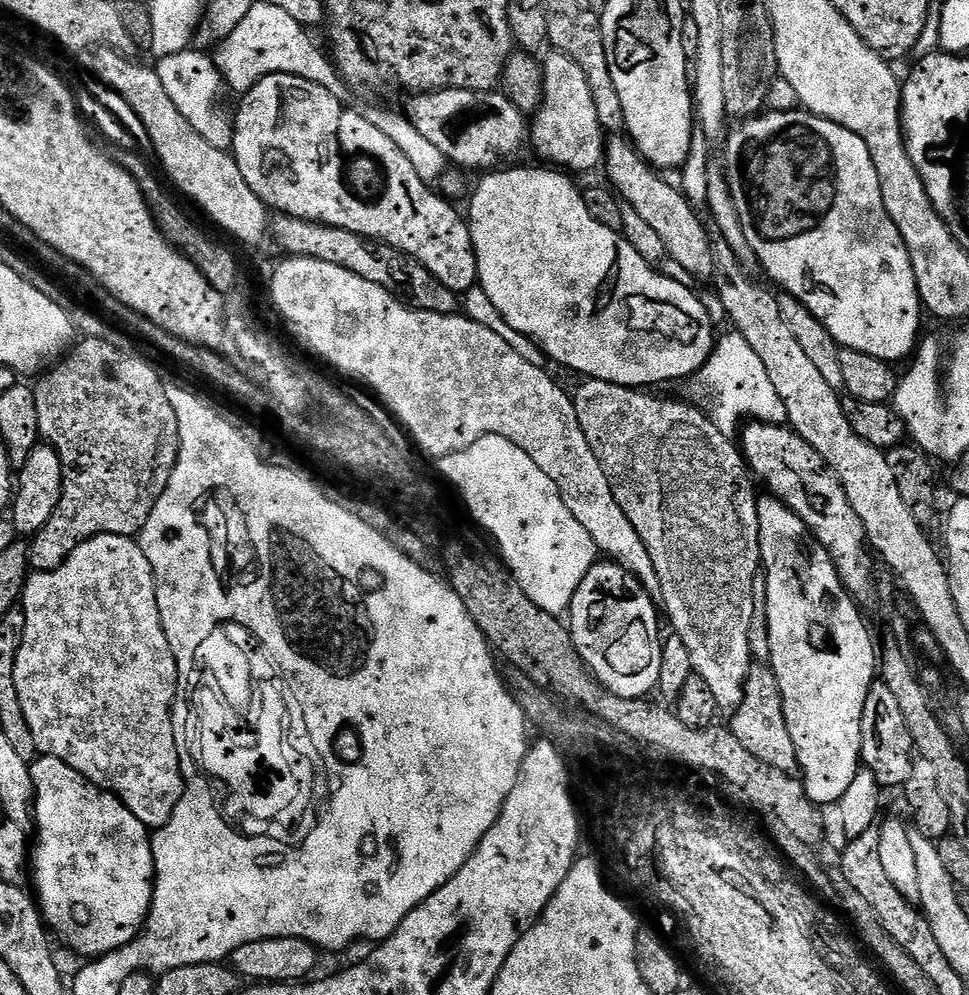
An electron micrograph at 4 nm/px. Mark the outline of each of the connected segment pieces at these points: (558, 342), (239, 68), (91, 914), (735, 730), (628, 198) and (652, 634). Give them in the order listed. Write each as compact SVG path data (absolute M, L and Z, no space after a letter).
M540 166L544 168L508 168L505 172L500 172L501 170L492 170L480 180L480 185L476 188L476 193L472 196L472 201L468 204L468 212L466 211L466 219L468 222L468 229L470 230L470 238L472 239L472 245L476 251L476 261L478 262L478 288L479 291L484 291L484 296L489 300L490 303L496 307L496 312L513 328L516 332L521 332L524 336L529 336L546 355L552 360L557 360L564 368L569 368L572 372L581 372L581 377L590 380L605 380L611 384L617 384L618 386L626 386L627 388L638 388L641 390L647 389L648 384L664 384L667 380L680 380L683 376L688 376L688 378L695 377L696 373L699 372L700 368L708 360L708 356L711 355L714 349L714 336L712 340L712 320L708 317L708 308L695 296L691 291L693 290L689 285L683 284L682 282L676 282L670 277L666 277L663 273L657 270L653 265L647 264L643 260L642 256L638 254L638 250L634 250L634 246L627 241L625 236L621 235L619 231L610 226L606 226L602 222L598 222L594 218L594 214L590 214L590 210L586 206L584 201L584 192L581 189L576 189L576 184L571 175L565 174L560 170L553 170L548 166Z
M266 2L253 3L250 14L242 18L234 34L230 34L230 38L223 40L215 49L216 69L220 71L223 83L227 87L229 84L237 94L250 91L259 80L270 74L294 74L330 90L334 98L347 101L350 95L348 85L341 79L331 59L325 53L323 56L319 46L308 36L311 36L309 29L294 22L286 10Z
M37 755L36 759L29 763L28 769L36 795L34 801L34 847L30 852L30 884L32 880L33 886L36 887L34 899L41 916L44 917L44 923L55 935L57 932L78 955L88 956L84 958L95 958L117 952L119 948L126 946L140 935L144 921L148 919L148 912L152 909L152 882L156 871L154 870L149 829L145 828L142 822L138 822L138 818L134 818L134 814L130 814L128 807L114 793L107 792L105 788L100 788L97 784L91 784L86 777L78 774L78 770L74 770L74 766L66 766L66 762L62 762L62 758Z
M756 666L749 671L748 680L744 683L744 697L731 716L730 730L738 738L738 742L742 742L746 750L750 750L750 754L762 758L762 762L783 772L797 771L794 742L790 739L784 717L784 699L780 696L778 678L772 673L771 667Z
M620 134L613 135L604 149L602 168L608 171L607 183L617 197L638 210L643 221L662 238L668 258L678 262L694 278L711 277L715 273L714 244L711 239L708 241L708 232L696 217L697 209L675 183L667 184L660 177L663 175L636 151L631 140Z
M598 562L582 578L572 599L570 631L574 646L584 667L617 696L638 700L657 687L663 650L652 596L627 568L615 562Z

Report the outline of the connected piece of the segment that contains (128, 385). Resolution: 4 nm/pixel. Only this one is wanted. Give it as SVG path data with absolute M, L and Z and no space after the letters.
M87 338L81 339L81 341L81 344L79 341L59 363L47 369L37 379L41 380L34 384L36 405L38 406L38 430L43 443L51 444L56 449L60 459L60 465L62 466L62 494L50 522L46 522L46 526L42 526L42 530L38 530L36 535L31 537L28 544L28 567L32 572L54 570L59 564L63 564L67 560L69 554L79 544L95 536L114 534L115 536L135 537L146 526L146 518L150 518L150 510L154 510L162 490L167 486L168 479L174 470L176 459L180 453L180 435L178 434L178 420L174 414L174 406L170 406L170 398L166 398L165 381L160 381L155 366L150 361L143 360L142 357L135 356L132 352L127 352L127 347L119 344Z

